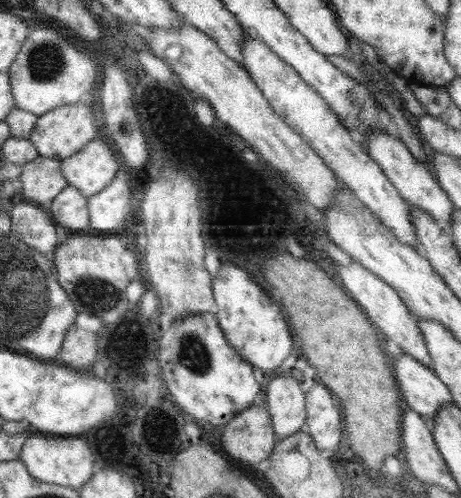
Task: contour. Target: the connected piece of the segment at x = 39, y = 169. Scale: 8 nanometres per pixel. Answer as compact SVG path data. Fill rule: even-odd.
M40 156L20 168L22 175L19 186L23 189L24 200L50 211L52 201L69 186L63 174L63 162L56 158Z

